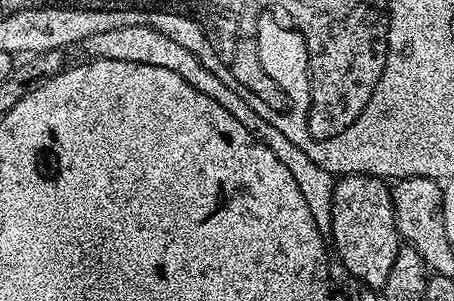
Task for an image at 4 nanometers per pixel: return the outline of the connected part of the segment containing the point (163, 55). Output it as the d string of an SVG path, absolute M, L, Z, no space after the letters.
M130 25L129 27L110 29L106 33L90 33L90 37L82 37L82 41L73 43L70 51L71 54L76 54L75 58L80 61L113 59L114 61L134 61L142 65L158 65L158 69L170 69L170 73L178 73L178 77L182 77L182 81L194 85L194 89L198 89L198 93L206 93L206 97L218 101L218 105L222 105L222 109L226 109L226 113L238 117L238 121L242 121L242 125L246 125L249 133L262 145L266 145L266 149L270 149L270 153L274 153L274 157L278 157L278 161L282 161L282 165L286 165L286 169L294 176L294 182L298 184L306 206L314 217L314 225L318 225L318 229L324 236L331 236L332 202L336 188L336 179L333 175L326 169L322 169L322 165L314 165L314 161L310 161L310 157L306 157L306 153L302 153L302 149L298 145L294 145L294 141L290 141L285 135L278 133L278 129L274 129L274 125L270 125L270 121L262 121L262 117L258 117L258 113L254 113L254 109L250 109L250 105L246 105L246 101L242 101L242 97L238 97L238 93L233 93L229 87L222 85L222 81L218 81L218 77L214 77L214 73L210 73L210 69L206 69L206 65L202 65L202 61L198 61L198 57L194 57L194 53L190 53L190 49L182 49L182 45L178 45L178 41L170 41L170 37L166 37L166 33L158 33L158 29Z

